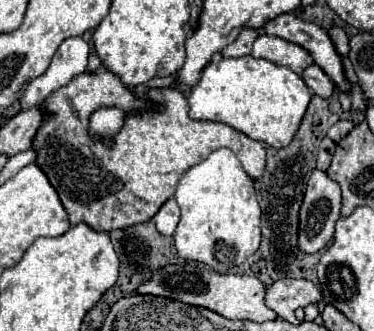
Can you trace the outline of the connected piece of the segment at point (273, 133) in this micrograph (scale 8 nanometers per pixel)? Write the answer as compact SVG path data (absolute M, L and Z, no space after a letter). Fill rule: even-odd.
M246 55L240 59L210 63L202 71L198 85L192 89L188 103L192 119L220 121L246 133L250 139L274 149L284 149L294 139L310 99L312 95L304 79L292 69L268 59L254 59L252 55Z

